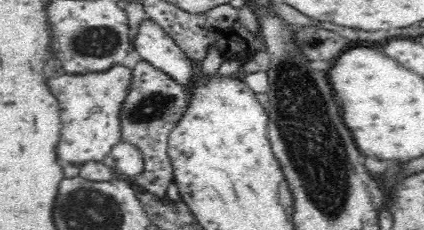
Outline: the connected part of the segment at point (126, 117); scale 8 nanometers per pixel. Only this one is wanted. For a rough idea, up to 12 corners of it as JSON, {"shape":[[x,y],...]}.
{"shape":[[149,62],[132,70],[122,140],[145,160],[135,186],[167,196],[169,134],[190,94]]}

